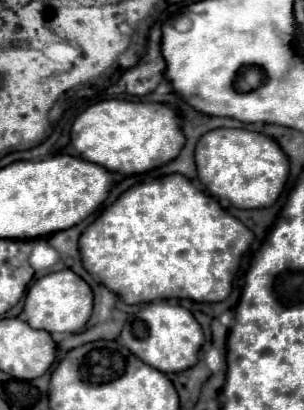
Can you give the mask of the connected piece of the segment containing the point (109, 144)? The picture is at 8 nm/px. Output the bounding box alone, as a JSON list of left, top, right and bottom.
[70,100,184,174]

